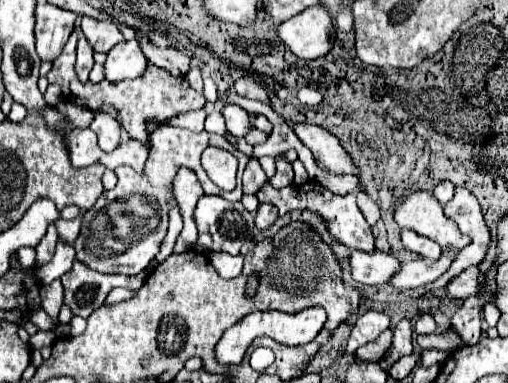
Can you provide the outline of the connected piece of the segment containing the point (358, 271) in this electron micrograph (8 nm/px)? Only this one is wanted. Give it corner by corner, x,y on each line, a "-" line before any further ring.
351,251
349,253
351,277
363,285
383,285
387,283
395,271
399,271
399,259
393,253
365,253
365,251

